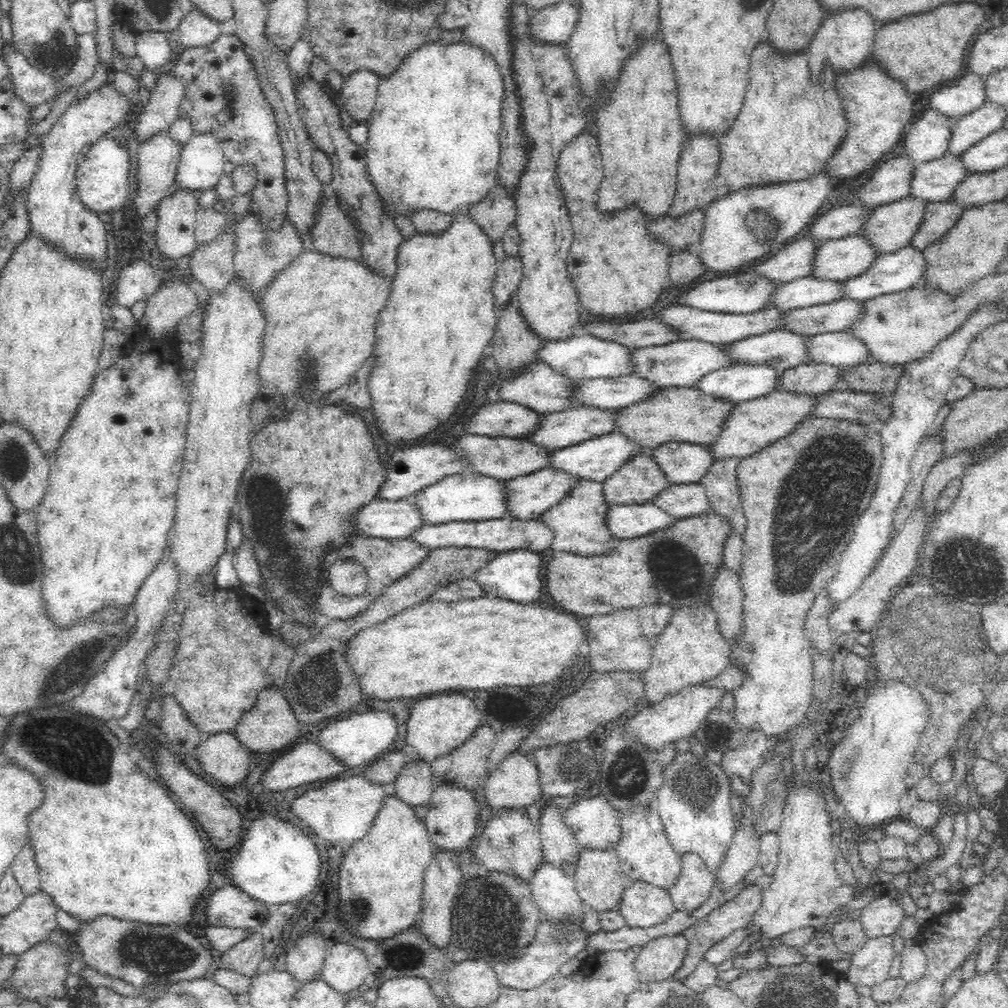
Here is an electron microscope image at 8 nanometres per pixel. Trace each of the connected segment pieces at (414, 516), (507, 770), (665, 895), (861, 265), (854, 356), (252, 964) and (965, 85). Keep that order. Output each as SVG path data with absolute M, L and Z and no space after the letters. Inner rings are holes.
M410 497L390 501L378 498L357 514L357 528L360 528L360 534L364 537L387 540L407 539L411 538L414 531L417 531L425 525L424 512L421 512L417 501Z
M509 754L498 766L493 767L484 781L484 789L486 790L484 803L493 809L494 814L510 810L523 811L533 804L541 804L543 799L535 763L531 757L519 754Z
M634 881L619 903L619 911L629 927L648 928L664 922L675 908L668 889Z
M858 232L821 242L816 253L816 268L811 276L846 281L858 278L873 267L880 252L869 240L868 232Z
M850 331L813 335L808 340L811 362L853 367L873 360L870 349L862 338Z
M260 932L248 935L242 942L223 951L220 958L222 969L250 978L254 978L259 973L258 967L264 959L263 936Z
M967 70L956 83L940 88L930 97L930 108L958 118L976 110L987 100L986 77Z

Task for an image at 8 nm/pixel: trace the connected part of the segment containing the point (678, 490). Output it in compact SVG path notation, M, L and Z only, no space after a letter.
M700 483L671 484L653 503L676 519L713 512L705 488Z

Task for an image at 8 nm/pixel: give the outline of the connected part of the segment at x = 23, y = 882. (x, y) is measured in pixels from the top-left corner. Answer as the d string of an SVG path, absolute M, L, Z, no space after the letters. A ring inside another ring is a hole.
M29 840L24 844L22 850L14 856L9 869L14 873L15 879L22 887L25 895L41 891L38 872L39 866L35 861L35 852Z

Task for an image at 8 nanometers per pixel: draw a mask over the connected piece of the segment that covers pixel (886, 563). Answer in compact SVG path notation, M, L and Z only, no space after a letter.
M914 509L893 538L894 542L892 542L890 550L880 558L879 563L876 564L875 569L872 570L861 587L850 598L846 598L842 602L836 601L834 608L827 614L826 625L830 627L835 636L842 639L846 632L872 631L876 627L876 624L880 622L881 615L884 614L886 604L889 603L896 590L905 584L905 580L913 572L919 570L919 553L927 527L928 524L926 524L922 511Z

